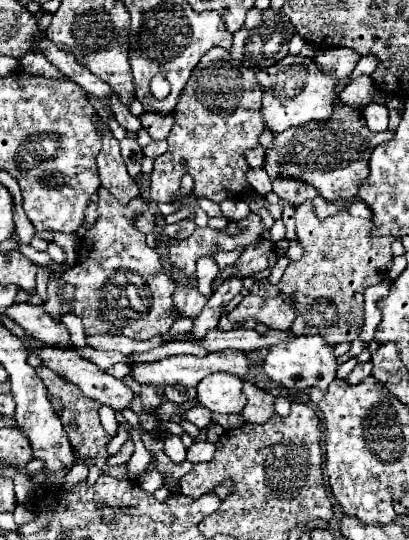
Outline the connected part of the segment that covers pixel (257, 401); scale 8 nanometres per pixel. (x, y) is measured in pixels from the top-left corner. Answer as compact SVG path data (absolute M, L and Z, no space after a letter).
M244 383L246 407L240 413L246 423L266 423L270 415L274 415L274 395L258 389L252 383Z

